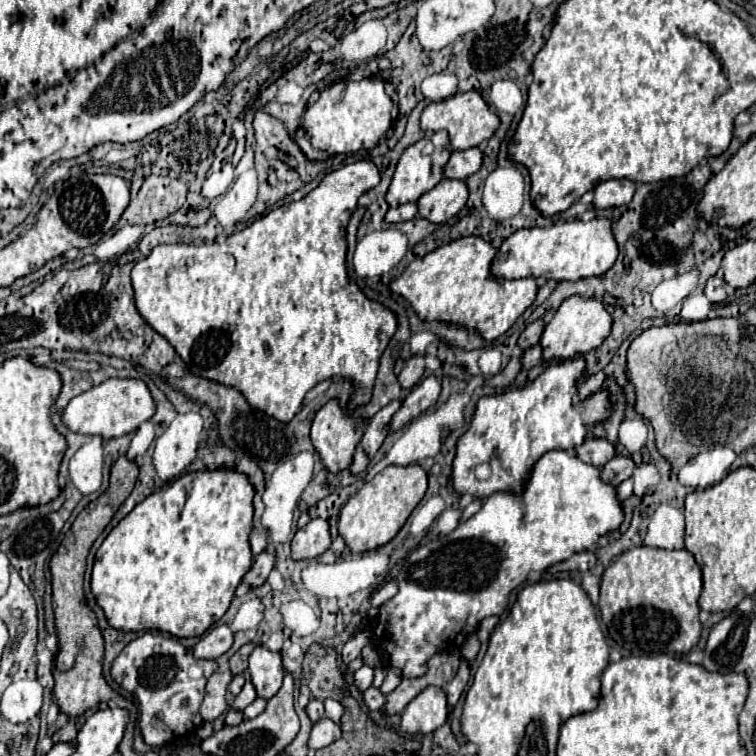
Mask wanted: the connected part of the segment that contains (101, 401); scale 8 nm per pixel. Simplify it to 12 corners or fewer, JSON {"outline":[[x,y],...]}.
{"outline":[[108,379],[74,397],[70,431],[112,439],[156,403],[142,379]]}

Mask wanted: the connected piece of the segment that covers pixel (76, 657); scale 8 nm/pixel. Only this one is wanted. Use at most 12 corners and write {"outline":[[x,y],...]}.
{"outline":[[120,457],[110,487],[80,511],[52,557],[62,713],[118,697],[102,675],[104,637],[86,605],[92,543],[132,493]]}

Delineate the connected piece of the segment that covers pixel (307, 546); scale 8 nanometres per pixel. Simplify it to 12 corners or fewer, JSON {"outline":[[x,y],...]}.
{"outline":[[320,517],[298,529],[292,559],[312,561],[330,549]]}

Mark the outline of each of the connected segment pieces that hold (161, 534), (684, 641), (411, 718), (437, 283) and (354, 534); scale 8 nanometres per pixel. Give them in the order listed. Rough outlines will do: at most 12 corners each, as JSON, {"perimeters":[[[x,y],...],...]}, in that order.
{"perimeters":[[[186,473],[104,539],[120,631],[200,637],[250,571],[254,487]],[[640,545],[600,583],[608,635],[632,655],[700,641],[702,573]],[[426,687],[402,713],[410,735],[432,733],[446,723],[442,687]],[[476,235],[414,259],[390,289],[420,319],[492,341],[534,303],[534,277],[492,273]],[[388,465],[348,499],[350,551],[386,545],[422,501],[426,471]]]}

